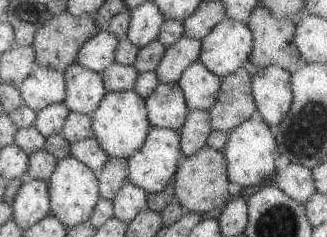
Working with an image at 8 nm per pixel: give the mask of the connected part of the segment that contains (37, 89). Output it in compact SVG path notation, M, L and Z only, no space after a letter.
M35 67L18 87L23 105L38 112L48 105L63 101L65 93L62 72L48 67Z

